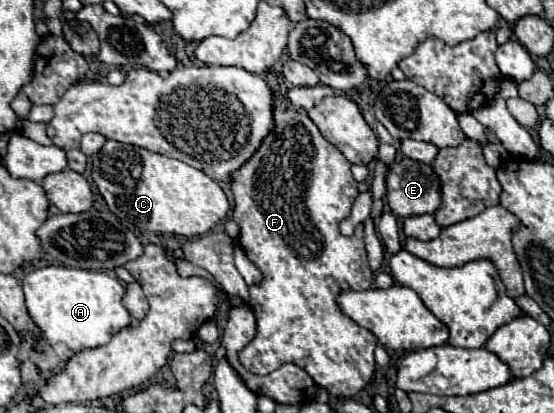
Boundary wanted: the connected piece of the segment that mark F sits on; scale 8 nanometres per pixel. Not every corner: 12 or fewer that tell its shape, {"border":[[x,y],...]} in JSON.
{"border":[[303,109],[231,175],[255,375],[333,397],[377,337],[337,305],[373,285],[351,163]]}

